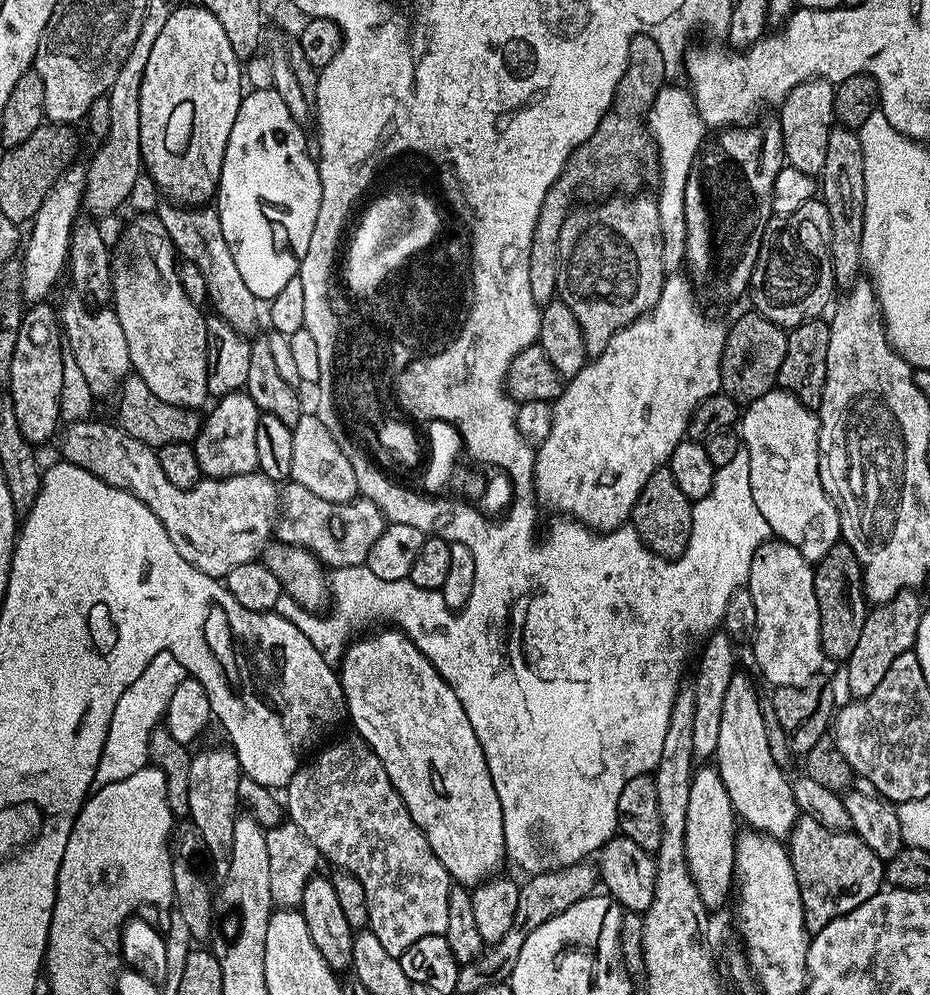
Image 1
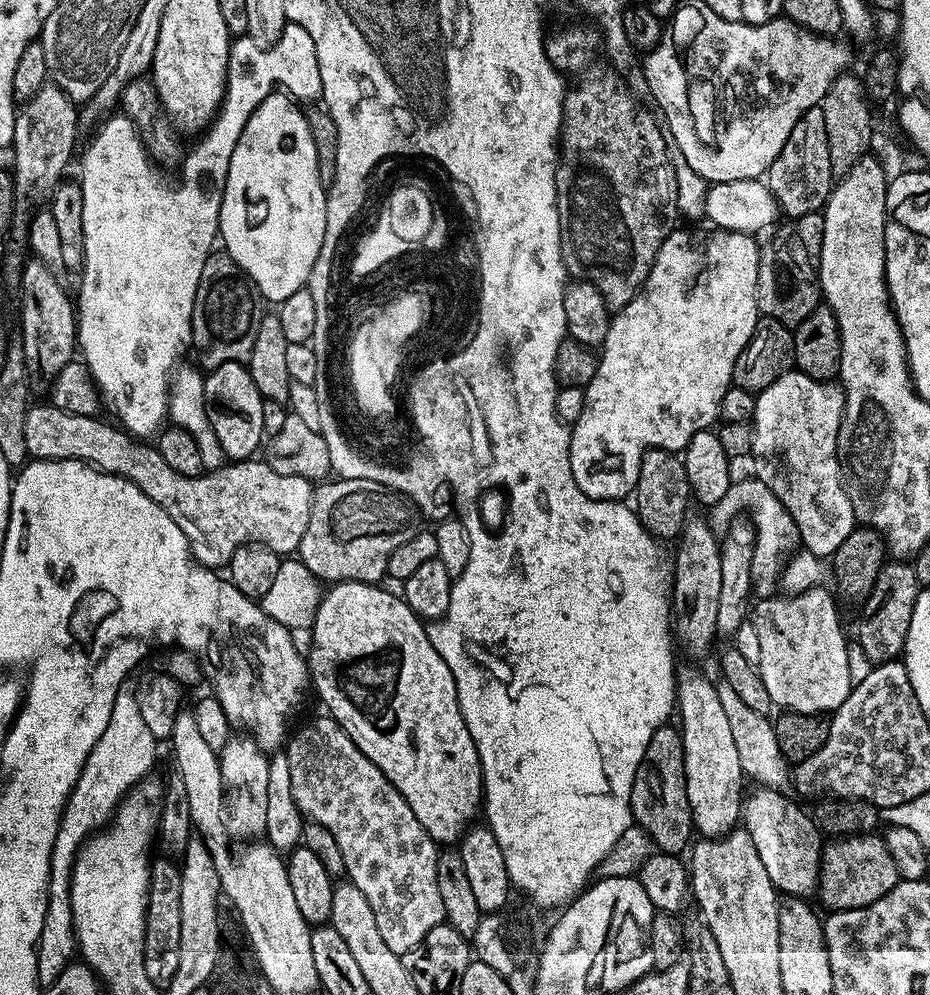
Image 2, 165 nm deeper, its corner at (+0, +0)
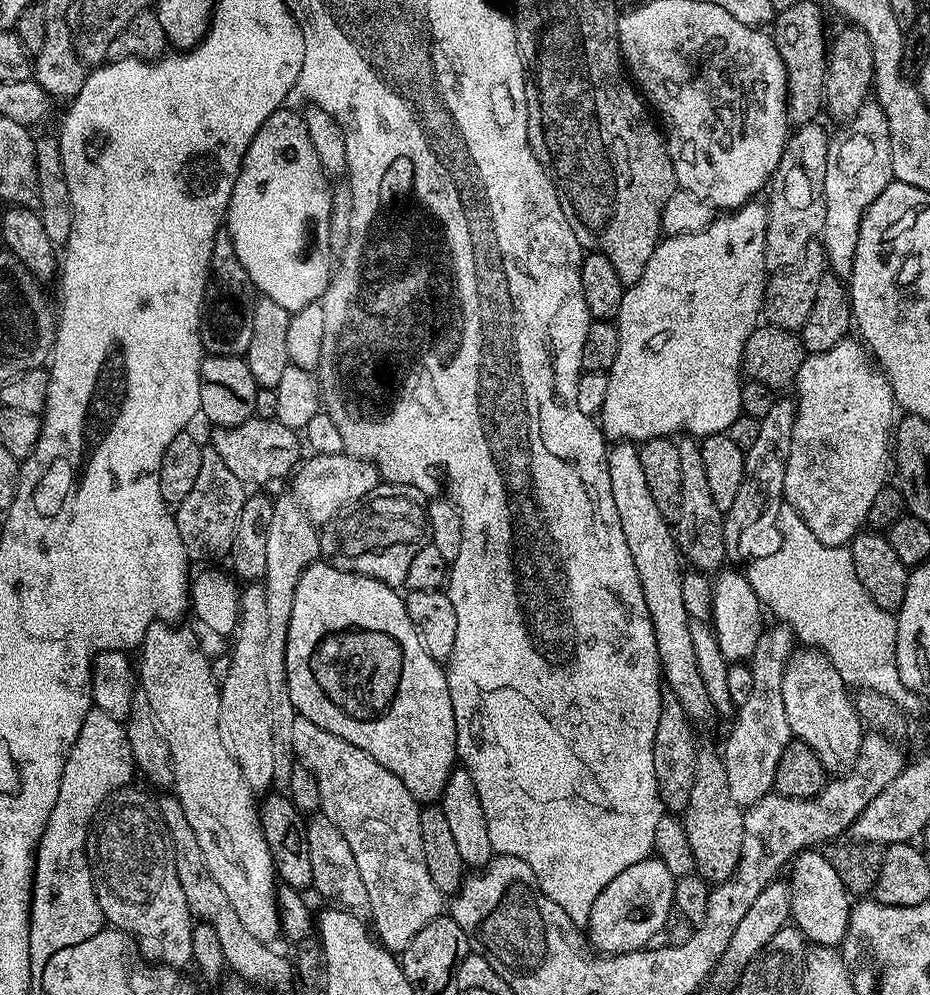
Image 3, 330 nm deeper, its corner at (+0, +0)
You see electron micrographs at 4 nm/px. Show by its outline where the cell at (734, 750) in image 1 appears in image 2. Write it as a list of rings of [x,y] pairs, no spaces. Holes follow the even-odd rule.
[[[763,786],[747,797],[742,809],[742,827],[754,838],[758,858],[770,874],[777,893],[788,898],[808,898],[815,893],[816,883],[820,880],[820,853],[822,851],[821,829],[815,819],[808,816],[795,804],[791,795],[776,792]]]

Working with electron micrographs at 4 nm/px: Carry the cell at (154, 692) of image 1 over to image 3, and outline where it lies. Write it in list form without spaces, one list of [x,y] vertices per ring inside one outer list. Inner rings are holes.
[[[91,708],[66,758],[66,766],[62,770],[62,782],[58,786],[58,802],[54,802],[54,810],[50,810],[46,830],[42,834],[40,845],[36,848],[36,873],[32,879],[32,905],[30,906],[30,970],[33,977],[39,978],[46,962],[50,962],[50,958],[54,958],[58,950],[66,950],[66,946],[78,946],[78,942],[86,942],[86,938],[94,938],[94,934],[98,934],[105,927],[106,921],[98,906],[92,871],[84,847],[96,811],[112,793],[129,787],[133,783],[132,776],[134,777],[134,765],[125,725],[119,720],[110,718],[106,710]]]

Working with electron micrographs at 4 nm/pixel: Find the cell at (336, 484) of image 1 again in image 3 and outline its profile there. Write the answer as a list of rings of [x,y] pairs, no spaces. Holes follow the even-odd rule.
[[[253,418],[233,428],[216,428],[213,433],[211,447],[218,450],[222,462],[226,462],[226,466],[234,473],[234,478],[238,478],[246,486],[280,480],[288,471],[291,473],[302,460],[302,440],[297,429],[282,426],[278,419]]]

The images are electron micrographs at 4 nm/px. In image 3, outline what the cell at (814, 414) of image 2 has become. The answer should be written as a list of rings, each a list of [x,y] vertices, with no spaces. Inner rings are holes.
[[[856,338],[840,340],[825,352],[805,355],[794,381],[795,388],[796,417],[784,475],[784,500],[810,526],[818,542],[842,548],[865,527],[870,506],[874,506],[878,490],[886,486],[884,479],[887,476],[889,479],[890,441],[898,412],[896,395],[867,347]]]

